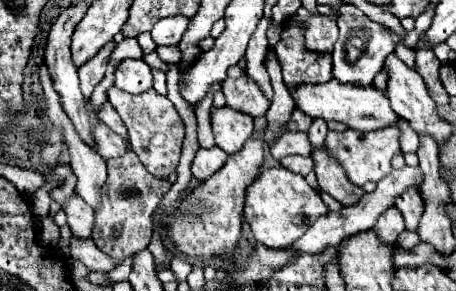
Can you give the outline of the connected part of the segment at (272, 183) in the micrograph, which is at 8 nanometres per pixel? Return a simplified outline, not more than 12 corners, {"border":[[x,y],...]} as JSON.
{"border":[[285,168],[247,188],[245,222],[279,250],[325,216],[317,190]]}

